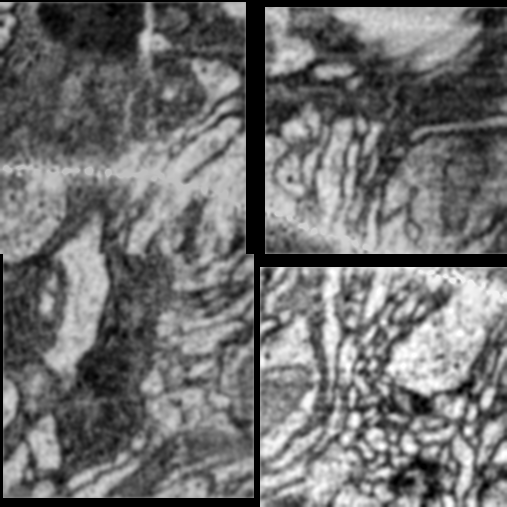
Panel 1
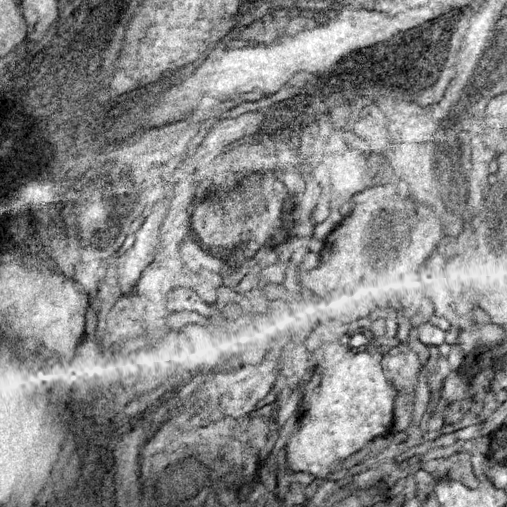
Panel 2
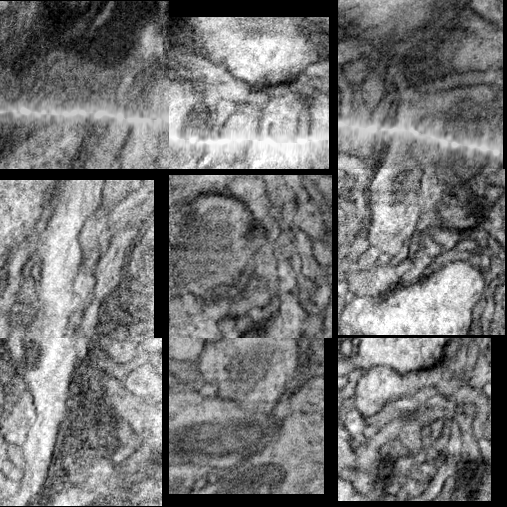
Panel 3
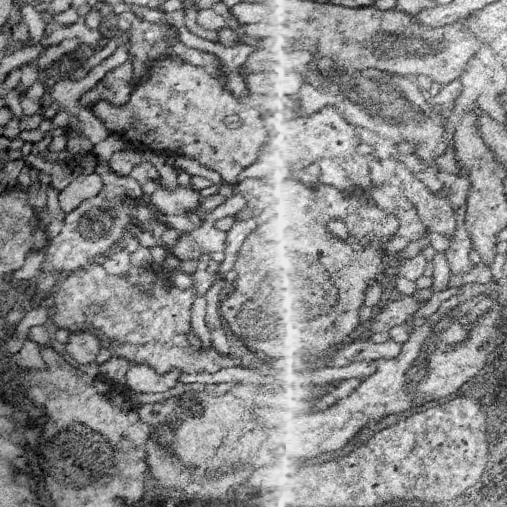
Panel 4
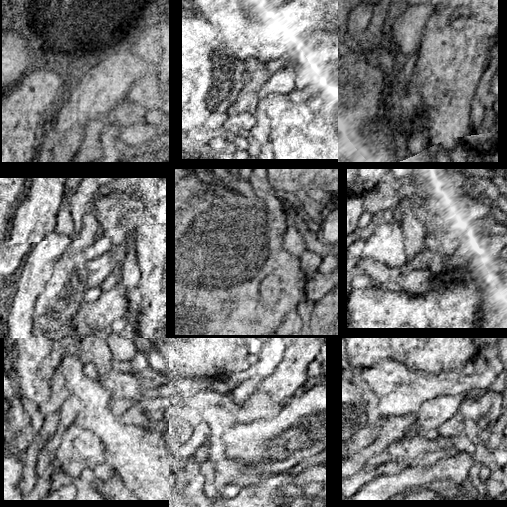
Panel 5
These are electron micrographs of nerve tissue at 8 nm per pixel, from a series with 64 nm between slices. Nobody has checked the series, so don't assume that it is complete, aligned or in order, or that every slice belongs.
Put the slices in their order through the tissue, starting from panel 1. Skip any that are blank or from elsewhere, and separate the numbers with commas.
1, 2, 3, 4, 5

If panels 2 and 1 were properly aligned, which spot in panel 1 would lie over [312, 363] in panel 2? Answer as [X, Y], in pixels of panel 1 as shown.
[387, 319]

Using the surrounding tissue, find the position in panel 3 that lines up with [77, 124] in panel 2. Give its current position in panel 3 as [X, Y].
[91, 94]

